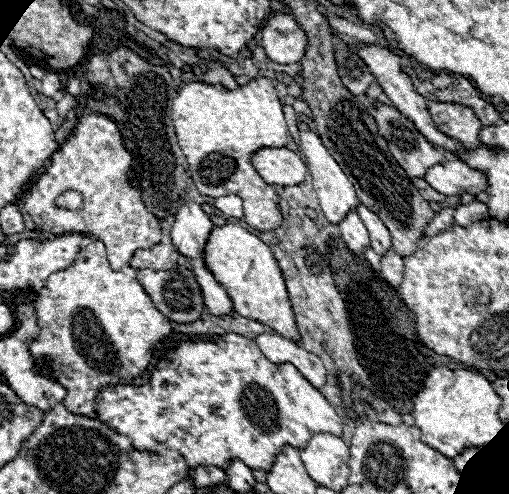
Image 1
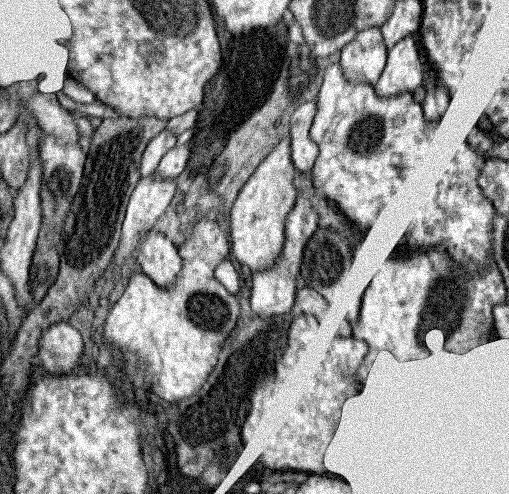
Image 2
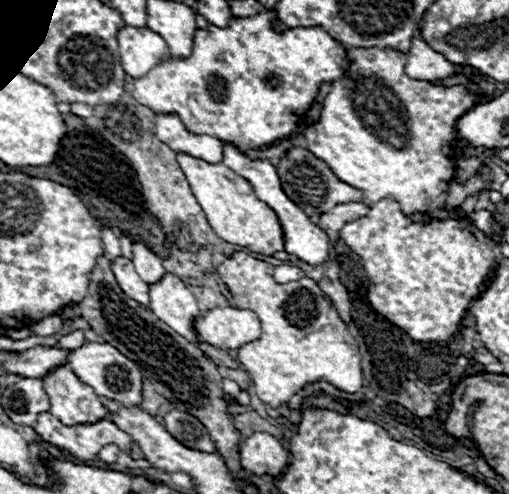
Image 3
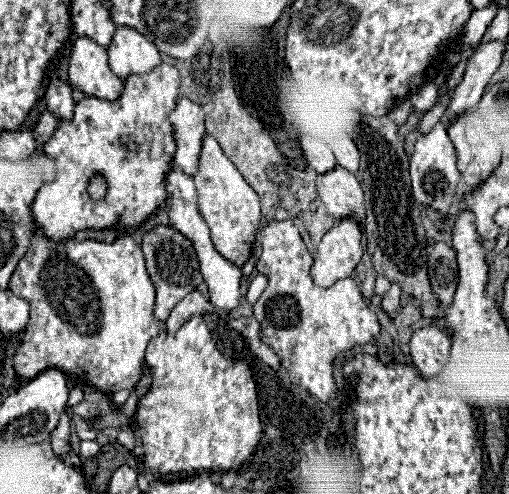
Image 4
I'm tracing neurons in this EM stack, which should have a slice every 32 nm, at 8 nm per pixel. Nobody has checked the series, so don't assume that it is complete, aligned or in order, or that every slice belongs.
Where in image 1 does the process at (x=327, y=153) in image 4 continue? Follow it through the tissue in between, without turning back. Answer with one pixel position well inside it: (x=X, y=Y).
(x=355, y=237)

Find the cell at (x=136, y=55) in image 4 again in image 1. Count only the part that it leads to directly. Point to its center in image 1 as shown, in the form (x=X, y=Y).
(x=326, y=460)

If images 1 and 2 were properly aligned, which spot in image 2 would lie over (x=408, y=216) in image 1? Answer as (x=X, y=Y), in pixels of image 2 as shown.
(x=122, y=138)

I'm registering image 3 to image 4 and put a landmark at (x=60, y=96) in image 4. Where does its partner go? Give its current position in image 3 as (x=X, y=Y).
(x=207, y=7)

